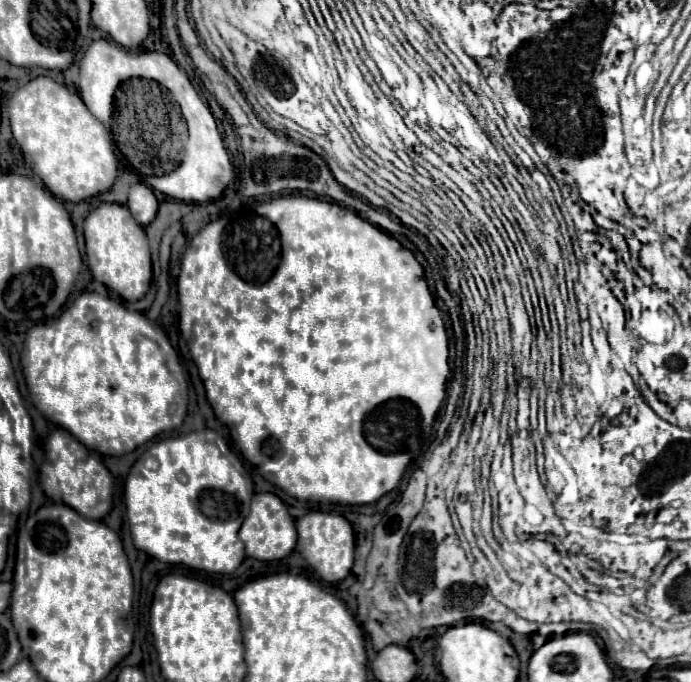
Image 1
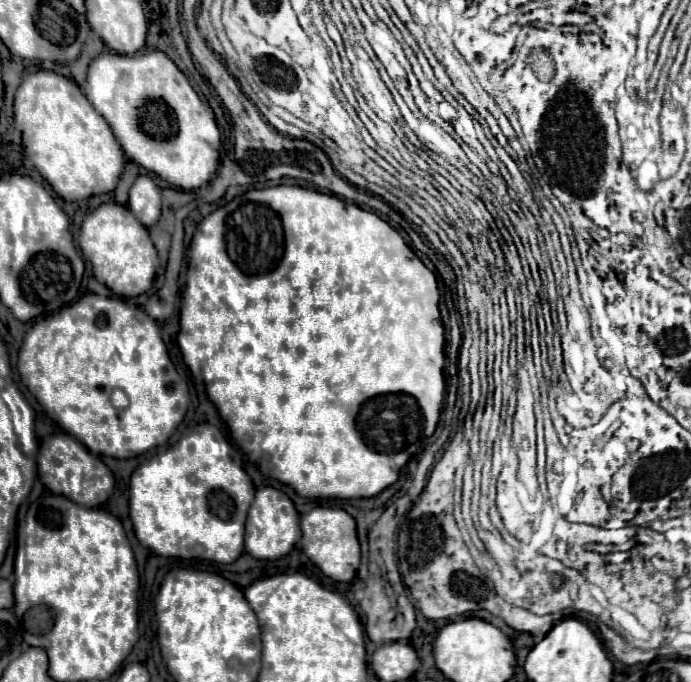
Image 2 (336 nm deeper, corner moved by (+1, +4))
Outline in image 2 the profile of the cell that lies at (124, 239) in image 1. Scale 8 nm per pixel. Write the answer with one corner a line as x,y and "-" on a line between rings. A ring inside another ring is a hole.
116,203
100,205
84,219
78,245
84,257
90,259
94,277
116,295
136,297
152,287
154,271
159,264
158,253
148,235
148,229
144,229
142,223
130,215
130,209

